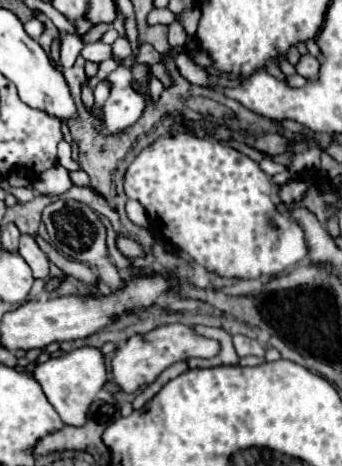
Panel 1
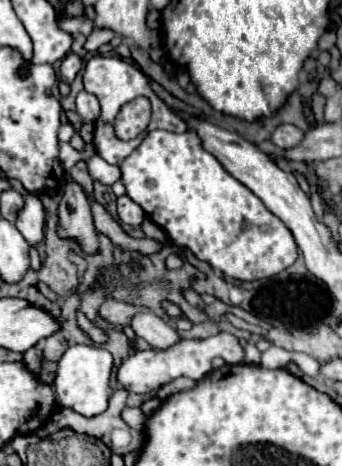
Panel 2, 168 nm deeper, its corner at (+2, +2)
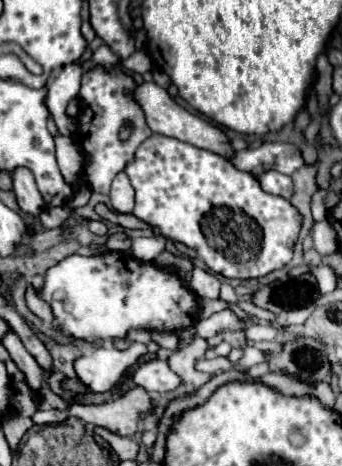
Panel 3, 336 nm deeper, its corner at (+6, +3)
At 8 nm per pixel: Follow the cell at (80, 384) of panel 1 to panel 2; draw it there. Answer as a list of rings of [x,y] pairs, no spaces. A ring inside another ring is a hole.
[[[73,345],[69,347],[63,357],[59,359],[53,389],[57,395],[57,403],[61,407],[73,409],[75,413],[81,413],[83,417],[99,415],[107,409],[109,399],[109,375],[113,367],[113,357],[107,349],[95,347],[95,345]]]

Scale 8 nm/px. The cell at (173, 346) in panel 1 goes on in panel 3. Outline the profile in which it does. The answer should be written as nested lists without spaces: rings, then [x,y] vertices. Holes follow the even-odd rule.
[[[159,358],[139,366],[133,378],[135,378],[137,386],[143,386],[149,392],[151,390],[169,392],[169,390],[175,390],[181,384],[181,378],[169,368],[167,362],[159,360]]]

